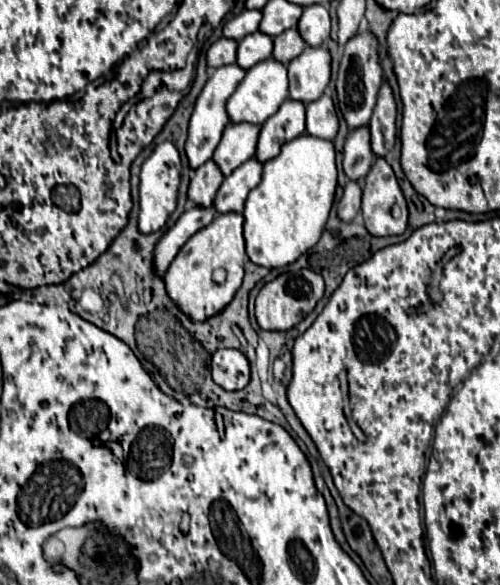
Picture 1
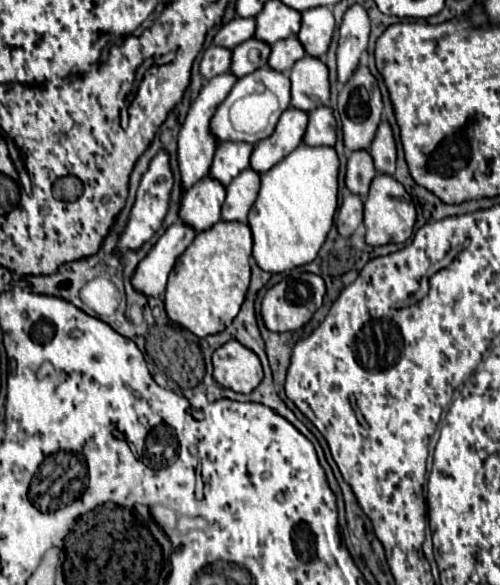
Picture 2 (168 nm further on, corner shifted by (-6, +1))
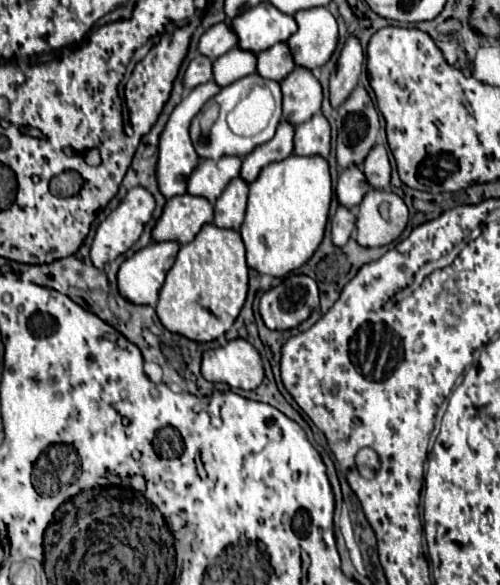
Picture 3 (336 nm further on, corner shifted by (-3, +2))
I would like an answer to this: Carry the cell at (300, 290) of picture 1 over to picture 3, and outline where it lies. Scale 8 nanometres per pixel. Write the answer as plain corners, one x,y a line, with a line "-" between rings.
288,275
260,299
260,315
268,329
292,329
318,307
318,285
306,275

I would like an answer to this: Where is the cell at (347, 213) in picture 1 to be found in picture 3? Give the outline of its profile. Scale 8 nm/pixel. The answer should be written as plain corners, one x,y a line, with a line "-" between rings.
338,207
336,215
330,221
330,227
332,227
332,243
336,247
344,247
352,235
354,227
356,227
356,217
350,209

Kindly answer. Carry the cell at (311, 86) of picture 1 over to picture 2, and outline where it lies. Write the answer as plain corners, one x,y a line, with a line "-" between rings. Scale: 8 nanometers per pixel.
315,56
301,58
291,68
289,78
291,78
291,106
311,112
315,110
315,106
329,104
329,68
321,58
315,58

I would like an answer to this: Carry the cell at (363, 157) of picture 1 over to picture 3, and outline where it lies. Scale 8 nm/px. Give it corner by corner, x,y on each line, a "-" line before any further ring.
358,167
344,169
338,183
336,183
338,203
352,209
362,201
364,193
368,193
368,189
370,189
370,185
368,185
364,173

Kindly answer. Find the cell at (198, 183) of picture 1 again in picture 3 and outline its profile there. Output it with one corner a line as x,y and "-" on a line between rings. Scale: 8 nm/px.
184,193
166,201
164,211
152,229
152,241
178,241
184,245
196,237
202,225
212,221
212,203
204,197

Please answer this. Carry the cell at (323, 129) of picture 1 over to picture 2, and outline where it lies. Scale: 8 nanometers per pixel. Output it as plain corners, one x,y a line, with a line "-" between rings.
319,106
309,114
309,126
303,140
309,146
335,146
337,122
329,106

